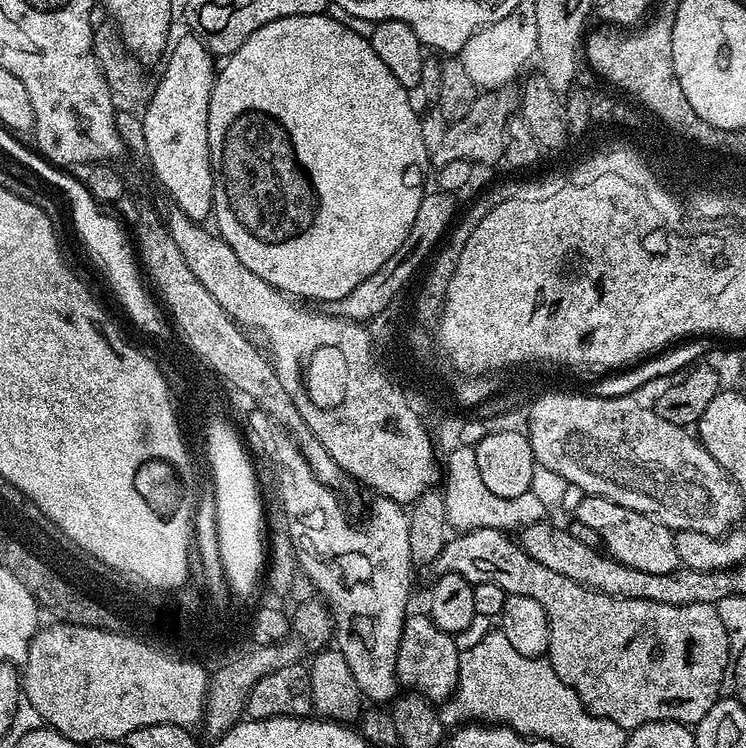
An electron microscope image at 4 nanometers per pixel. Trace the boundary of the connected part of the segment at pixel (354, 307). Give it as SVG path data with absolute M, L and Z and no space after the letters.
M425 191L418 206L418 215L414 217L414 226L410 226L410 234L406 234L406 242L402 242L402 246L394 250L392 257L381 268L374 270L374 274L370 274L370 278L366 278L366 282L359 284L349 296L331 301L331 314L352 321L372 322L376 315L392 305L399 297L396 295L411 282L412 275L420 267L421 269L425 267L426 261L433 255L434 249L441 243L445 233L449 231L453 223L452 211L456 208L456 200L457 197L450 192Z

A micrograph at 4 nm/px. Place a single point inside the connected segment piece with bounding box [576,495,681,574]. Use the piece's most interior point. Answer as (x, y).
(647, 545)

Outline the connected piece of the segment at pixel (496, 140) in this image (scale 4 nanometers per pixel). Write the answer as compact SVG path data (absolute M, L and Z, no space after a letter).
M505 86L495 90L484 90L474 106L466 113L466 118L448 124L440 145L434 148L434 160L437 165L455 160L468 160L474 166L492 164L504 160L504 142L508 134L508 121L513 119L518 108L518 92L515 87Z

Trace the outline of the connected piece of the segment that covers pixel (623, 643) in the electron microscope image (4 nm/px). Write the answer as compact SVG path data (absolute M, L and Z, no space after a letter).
M479 528L473 532L461 532L453 535L451 539L445 543L442 554L435 561L435 567L440 567L441 573L453 572L462 578L466 578L471 584L481 584L482 582L494 582L494 586L502 586L502 590L509 596L525 596L526 598L534 598L542 606L542 610L546 610L546 618L548 619L548 629L550 630L550 638L548 639L548 650L546 659L552 665L554 674L558 674L558 678L562 678L562 682L566 682L566 686L570 686L578 694L578 698L584 703L584 707L592 713L593 716L601 716L610 722L614 722L618 726L622 726L625 730L631 730L649 724L650 722L658 722L659 720L673 720L679 724L695 726L697 722L706 714L706 710L710 710L710 706L714 706L714 702L721 699L720 683L724 680L724 671L726 673L730 668L730 656L728 660L728 651L730 645L728 643L728 624L726 620L716 613L717 609L710 604L691 604L690 606L670 606L662 602L654 602L653 600L622 600L619 596L607 596L601 592L595 592L589 588L583 588L578 582L574 582L570 578L562 578L562 574L554 574L554 570L550 570L546 566L542 566L542 562L534 562L534 558L530 558L530 554L526 554L526 550L515 539L512 540L507 531L499 528Z

